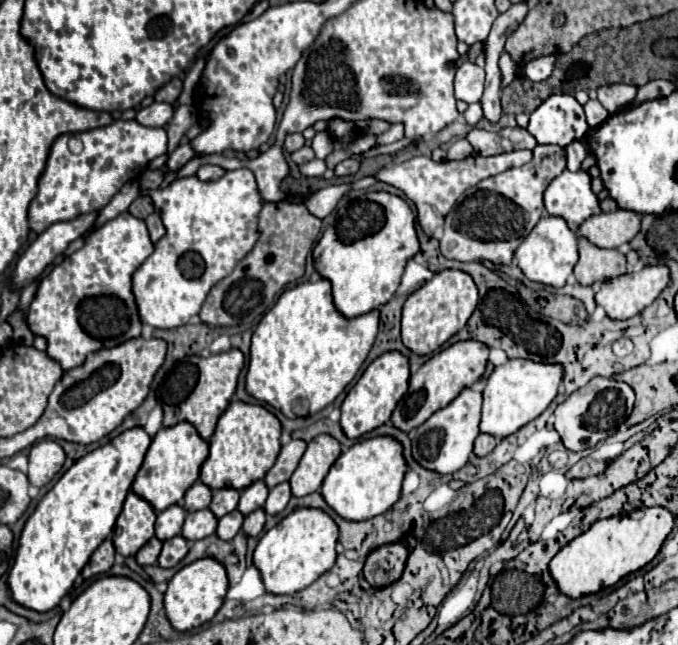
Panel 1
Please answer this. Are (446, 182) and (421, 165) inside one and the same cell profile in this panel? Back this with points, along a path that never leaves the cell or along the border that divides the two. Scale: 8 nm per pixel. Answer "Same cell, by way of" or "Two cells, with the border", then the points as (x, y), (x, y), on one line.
Same cell, by way of (433, 170)

